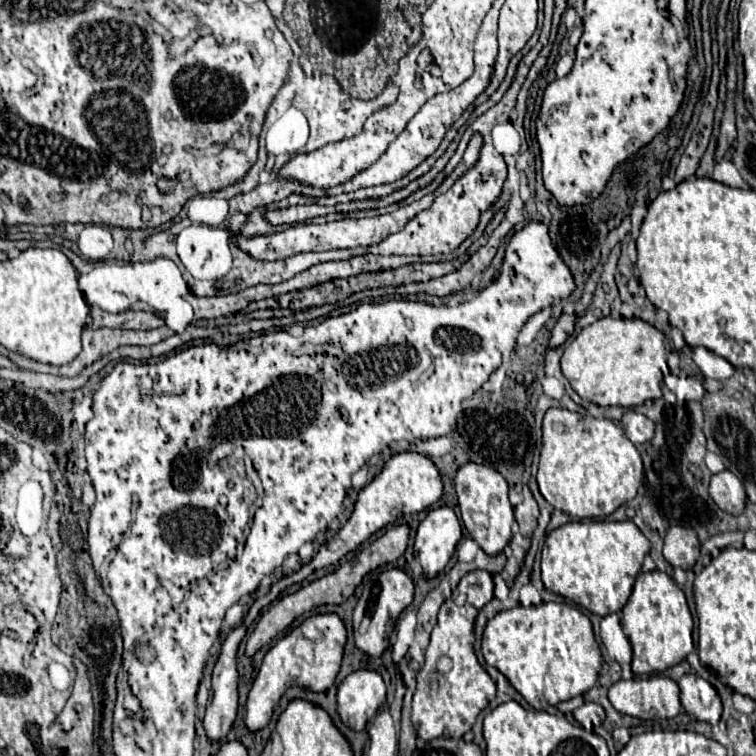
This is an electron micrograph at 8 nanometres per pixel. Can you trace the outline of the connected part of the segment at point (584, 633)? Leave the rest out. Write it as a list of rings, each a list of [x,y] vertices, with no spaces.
[[[544,602],[537,607],[519,605],[497,613],[487,623],[481,653],[535,709],[543,709],[545,701],[557,705],[587,693],[595,685],[603,665],[589,617],[567,603]]]

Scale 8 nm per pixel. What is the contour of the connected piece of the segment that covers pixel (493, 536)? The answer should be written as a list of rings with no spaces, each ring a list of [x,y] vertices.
[[[467,463],[457,471],[455,477],[455,489],[457,489],[457,499],[459,499],[459,511],[461,519],[465,523],[467,533],[471,539],[487,553],[487,555],[497,555],[505,549],[509,543],[513,531],[513,507],[507,497],[507,481],[501,477],[499,471],[491,467],[483,467],[477,463]]]

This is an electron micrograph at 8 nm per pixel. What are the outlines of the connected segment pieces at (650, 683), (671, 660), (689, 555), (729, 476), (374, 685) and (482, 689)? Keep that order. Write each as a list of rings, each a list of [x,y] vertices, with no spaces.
[[[653,674],[644,679],[617,681],[609,689],[609,701],[619,713],[639,717],[639,719],[671,719],[681,711],[677,683],[662,674]]]
[[[649,571],[637,575],[629,603],[623,607],[621,625],[633,647],[635,675],[665,671],[693,651],[693,616],[683,591],[667,573]]]
[[[671,527],[665,537],[663,557],[681,569],[691,569],[699,557],[699,539],[693,529],[687,527]]]
[[[721,471],[715,473],[711,477],[711,485],[709,485],[709,495],[711,499],[725,511],[731,515],[741,515],[745,509],[745,489],[743,483],[731,473],[731,471]]]
[[[369,669],[353,671],[337,691],[337,713],[341,723],[355,731],[363,731],[367,721],[373,719],[385,703],[385,693],[387,689],[379,673]]]
[[[471,571],[467,573],[455,590],[457,594],[447,599],[437,615],[437,625],[431,633],[431,643],[425,651],[425,665],[421,667],[417,675],[417,689],[413,693],[413,711],[411,721],[417,729],[417,735],[425,741],[437,739],[437,737],[451,737],[461,739],[475,723],[477,715],[495,699],[495,681],[489,677],[489,673],[481,667],[477,655],[475,655],[475,617],[483,605],[487,605],[493,599],[493,577],[487,571]]]

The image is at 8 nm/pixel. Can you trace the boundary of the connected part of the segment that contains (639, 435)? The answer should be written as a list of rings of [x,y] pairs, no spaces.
[[[631,409],[623,415],[621,425],[623,425],[627,437],[629,437],[635,445],[641,445],[641,443],[651,441],[653,433],[655,433],[655,423],[653,423],[651,419],[647,419],[645,415],[635,413],[635,411],[631,411]]]

